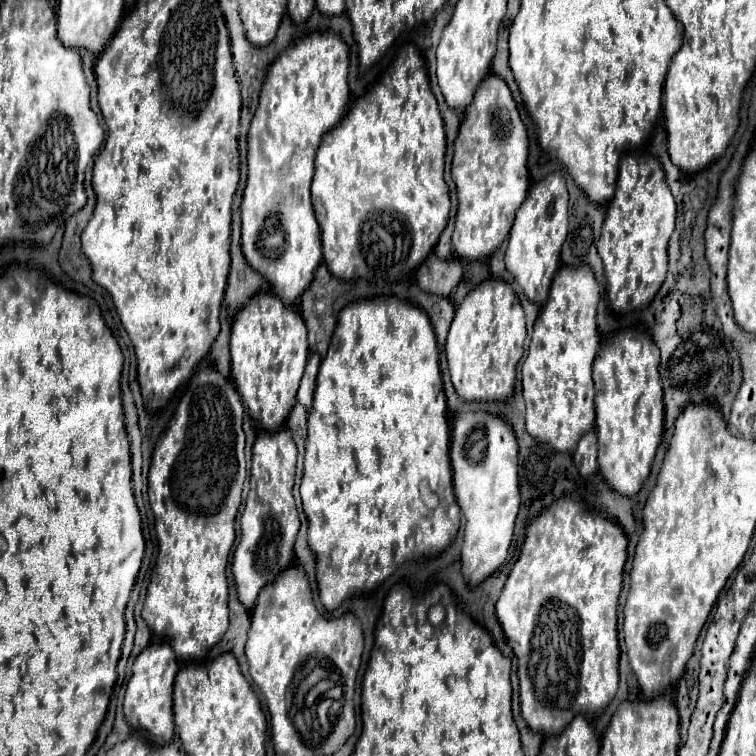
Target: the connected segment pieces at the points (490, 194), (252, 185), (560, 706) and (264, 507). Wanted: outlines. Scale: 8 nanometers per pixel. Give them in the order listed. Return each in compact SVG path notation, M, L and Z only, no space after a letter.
M490 74L476 90L472 112L464 116L454 144L452 178L458 192L458 214L452 248L458 258L484 260L508 238L516 210L524 202L530 186L526 158L528 136L510 88L502 78Z
M314 32L294 42L278 56L276 64L268 68L260 104L248 134L248 182L242 198L242 250L248 264L252 264L252 268L270 282L284 304L292 308L298 308L300 298L312 284L314 272L322 260L320 226L310 200L310 184L316 150L324 134L340 124L348 108L348 64L348 46L334 32Z
M564 496L556 500L548 510L540 514L532 524L526 528L526 540L522 544L522 552L518 562L512 566L512 572L508 574L508 580L502 588L502 594L496 602L496 616L498 622L504 630L504 636L508 640L508 646L512 646L516 658L518 658L518 678L520 678L520 704L522 704L522 716L532 728L532 732L540 732L544 736L558 736L564 726L576 716L576 714L588 714L588 716L598 716L606 710L606 706L612 702L616 696L616 686L618 686L618 638L616 638L616 622L618 622L618 598L622 590L622 572L626 564L626 548L628 548L628 538L622 530L622 526L594 510L590 510L578 496Z
M288 428L280 432L262 430L254 442L254 456L250 468L250 492L246 510L240 516L240 542L232 558L232 576L238 590L238 600L252 610L262 588L272 584L280 572L294 562L294 540L300 530L296 500L292 496L296 470L296 444Z

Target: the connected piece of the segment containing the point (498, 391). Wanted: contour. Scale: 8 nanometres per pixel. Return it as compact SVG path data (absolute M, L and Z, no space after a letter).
M490 278L470 290L456 310L446 340L446 358L456 394L464 402L496 402L512 398L516 386L516 366L524 354L524 340L524 310L518 296L506 282Z

